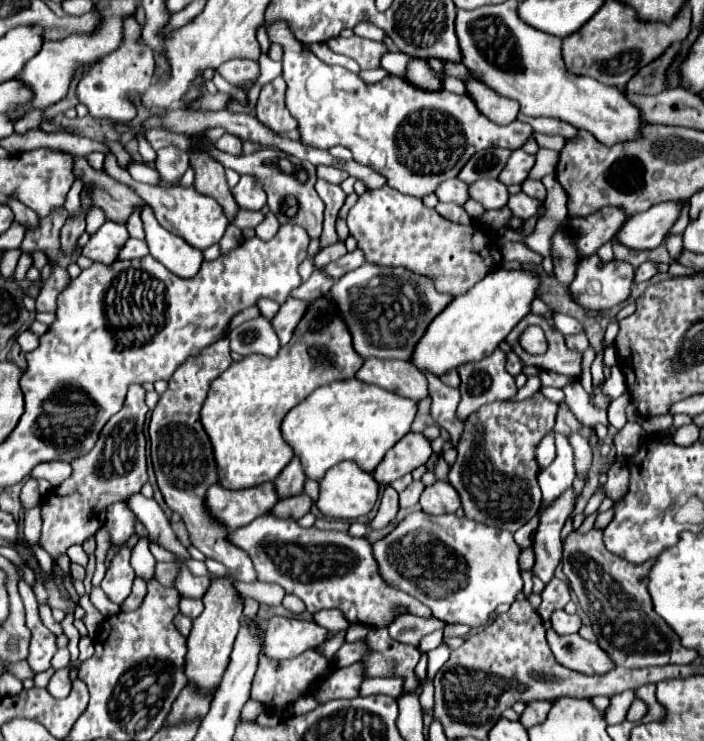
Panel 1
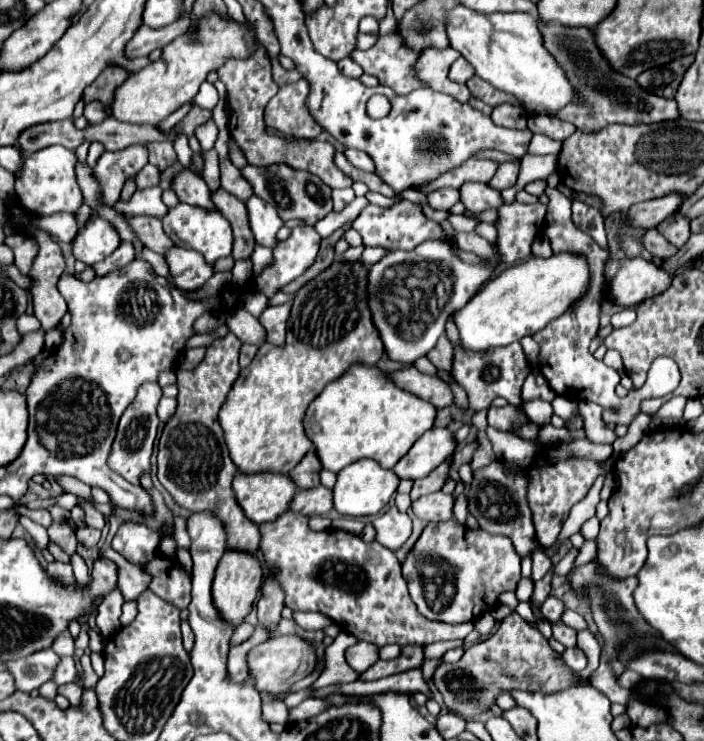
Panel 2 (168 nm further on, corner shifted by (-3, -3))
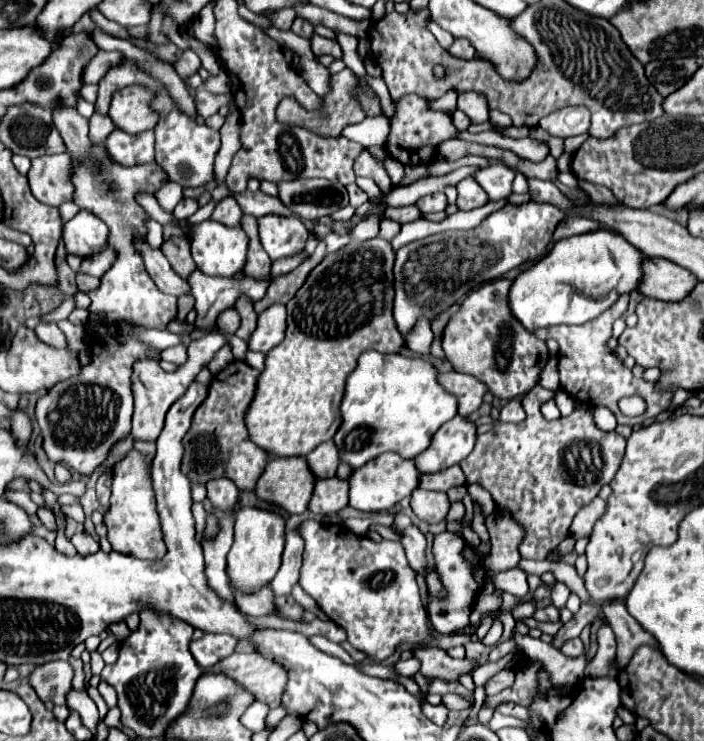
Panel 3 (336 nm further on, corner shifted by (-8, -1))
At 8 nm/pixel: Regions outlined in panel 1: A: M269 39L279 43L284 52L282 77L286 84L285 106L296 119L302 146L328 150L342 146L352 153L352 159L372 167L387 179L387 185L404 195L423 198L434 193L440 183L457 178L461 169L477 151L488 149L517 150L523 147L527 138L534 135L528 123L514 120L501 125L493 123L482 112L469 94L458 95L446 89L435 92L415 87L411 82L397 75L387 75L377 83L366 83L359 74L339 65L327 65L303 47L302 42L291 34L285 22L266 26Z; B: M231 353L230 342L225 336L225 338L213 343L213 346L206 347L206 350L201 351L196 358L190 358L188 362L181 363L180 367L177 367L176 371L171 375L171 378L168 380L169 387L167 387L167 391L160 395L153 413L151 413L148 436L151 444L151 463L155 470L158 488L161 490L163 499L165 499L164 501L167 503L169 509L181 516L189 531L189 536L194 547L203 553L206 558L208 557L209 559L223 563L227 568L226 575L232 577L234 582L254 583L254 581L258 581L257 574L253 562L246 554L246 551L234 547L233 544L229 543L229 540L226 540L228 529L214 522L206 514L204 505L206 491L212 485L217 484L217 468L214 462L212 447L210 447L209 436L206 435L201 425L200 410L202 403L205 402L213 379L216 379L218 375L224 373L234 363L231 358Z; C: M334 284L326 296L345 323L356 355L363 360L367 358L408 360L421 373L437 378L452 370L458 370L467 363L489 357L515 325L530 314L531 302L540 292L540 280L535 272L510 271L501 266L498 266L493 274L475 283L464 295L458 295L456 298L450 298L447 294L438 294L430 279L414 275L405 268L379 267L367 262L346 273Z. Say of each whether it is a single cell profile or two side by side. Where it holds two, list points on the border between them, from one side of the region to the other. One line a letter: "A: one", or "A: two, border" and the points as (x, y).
A: one
B: one
C: two, border (452, 298), (427, 325), (422, 335), (414, 344), (408, 359)

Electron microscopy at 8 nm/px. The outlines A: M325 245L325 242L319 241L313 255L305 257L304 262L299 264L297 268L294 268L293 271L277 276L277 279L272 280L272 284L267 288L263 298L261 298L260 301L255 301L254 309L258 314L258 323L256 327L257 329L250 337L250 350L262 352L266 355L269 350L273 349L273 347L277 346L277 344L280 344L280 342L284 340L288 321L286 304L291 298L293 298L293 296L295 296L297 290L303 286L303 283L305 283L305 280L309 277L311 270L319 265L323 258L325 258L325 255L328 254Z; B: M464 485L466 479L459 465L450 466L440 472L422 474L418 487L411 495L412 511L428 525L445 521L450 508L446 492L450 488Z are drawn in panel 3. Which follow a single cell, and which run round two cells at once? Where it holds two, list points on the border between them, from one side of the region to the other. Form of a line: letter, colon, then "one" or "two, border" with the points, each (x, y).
A: two, border (285, 305), (278, 302), (272, 303), (258, 315)
B: two, border (417, 487), (431, 490), (445, 492)

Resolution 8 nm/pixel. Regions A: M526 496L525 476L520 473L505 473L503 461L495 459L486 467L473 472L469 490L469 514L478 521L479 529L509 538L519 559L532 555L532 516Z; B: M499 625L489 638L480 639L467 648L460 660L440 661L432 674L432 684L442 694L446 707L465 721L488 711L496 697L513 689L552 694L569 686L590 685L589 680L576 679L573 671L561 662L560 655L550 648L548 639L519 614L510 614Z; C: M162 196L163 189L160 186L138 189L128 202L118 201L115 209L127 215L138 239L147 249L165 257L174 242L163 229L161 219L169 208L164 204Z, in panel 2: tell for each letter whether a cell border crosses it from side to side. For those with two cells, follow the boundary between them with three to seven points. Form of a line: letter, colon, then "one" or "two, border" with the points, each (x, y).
A: one
B: one
C: two, border (128, 217), (130, 215), (150, 215), (160, 219)

